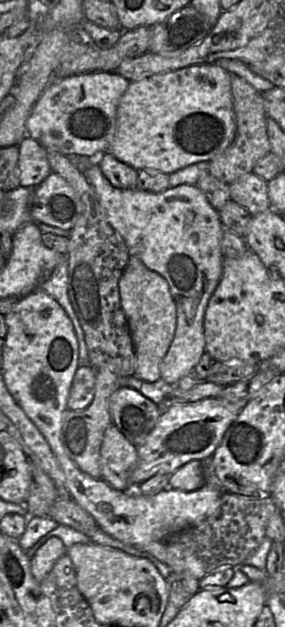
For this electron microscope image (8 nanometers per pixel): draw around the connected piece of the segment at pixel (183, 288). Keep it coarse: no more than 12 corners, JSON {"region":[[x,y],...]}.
{"region":[[82,170],[129,255],[162,276],[176,327],[175,385],[205,352],[224,255],[196,185],[120,189]]}

